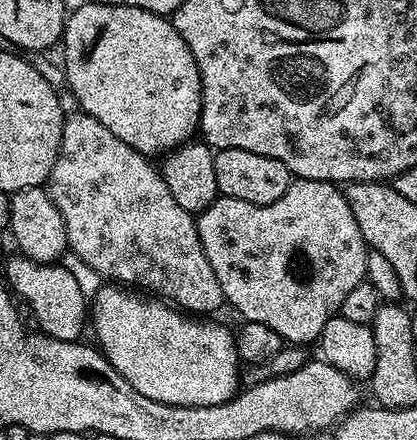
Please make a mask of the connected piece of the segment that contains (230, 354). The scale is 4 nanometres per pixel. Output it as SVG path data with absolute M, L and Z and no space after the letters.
M102 286L92 297L91 328L97 331L101 342L99 350L104 353L107 362L111 362L111 366L119 370L119 374L123 374L123 378L139 390L139 394L155 398L155 402L175 406L219 406L219 402L227 402L237 395L239 361L237 341L232 331L228 332L221 324L212 324L209 318L190 318L164 299L138 294L125 286L109 287L113 288Z

